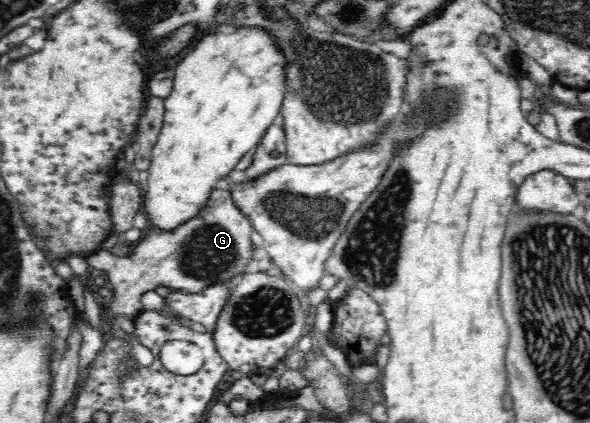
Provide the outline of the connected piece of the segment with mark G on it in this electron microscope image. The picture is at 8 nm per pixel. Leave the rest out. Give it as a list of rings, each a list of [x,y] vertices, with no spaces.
[[[231,187],[215,189],[201,213],[179,227],[174,234],[151,231],[151,235],[145,234],[127,256],[113,255],[111,251],[102,248],[87,256],[90,272],[105,271],[113,287],[113,297],[105,303],[105,321],[101,325],[105,342],[120,339],[113,335],[115,331],[119,331],[117,317],[125,317],[129,321],[130,316],[131,323],[135,323],[135,318],[143,310],[140,302],[143,292],[166,287],[180,292],[197,293],[207,285],[243,275],[247,265],[253,260],[253,231],[255,229],[251,221],[235,203]]]

